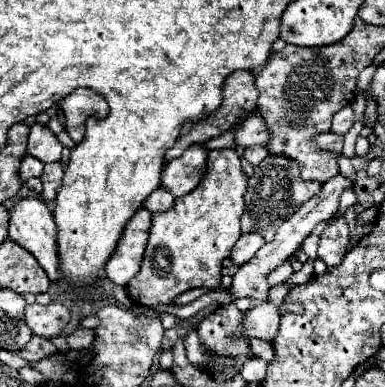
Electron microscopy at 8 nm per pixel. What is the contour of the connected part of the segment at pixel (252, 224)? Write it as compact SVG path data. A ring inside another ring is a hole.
M267 156L259 168L255 168L255 174L249 178L249 188L245 194L245 212L241 216L241 232L257 232L265 238L265 242L271 242L275 238L275 232L291 212L299 210L309 198L313 198L321 190L321 184L303 182L299 180L299 166L293 160L281 158L281 156Z

